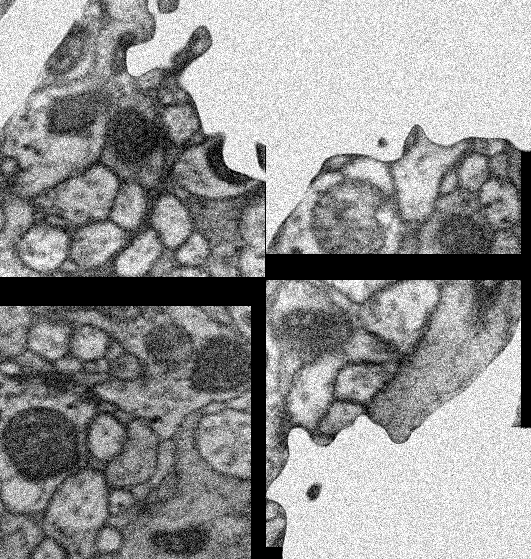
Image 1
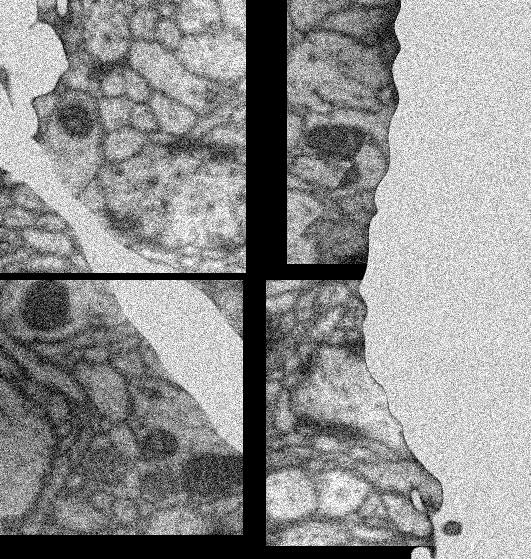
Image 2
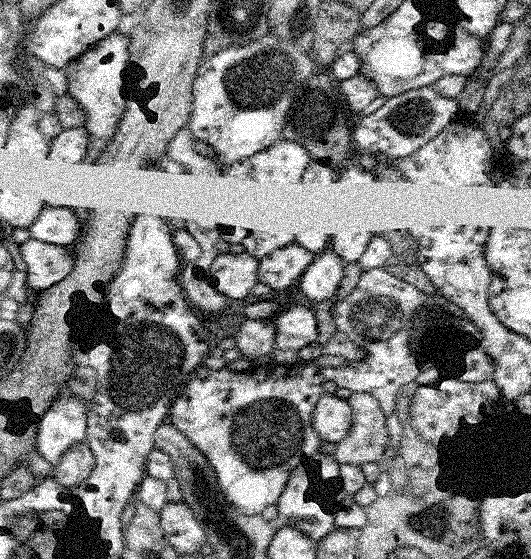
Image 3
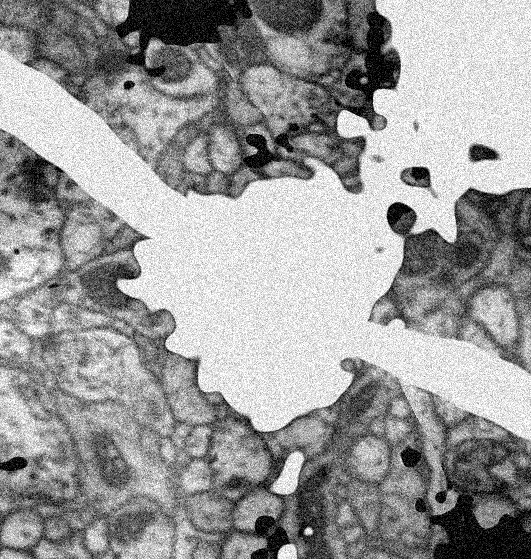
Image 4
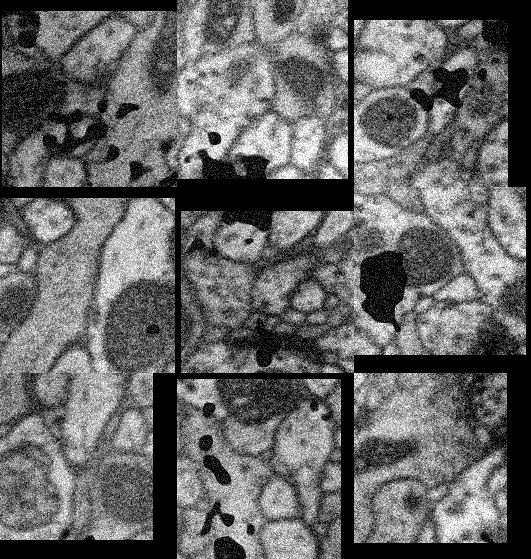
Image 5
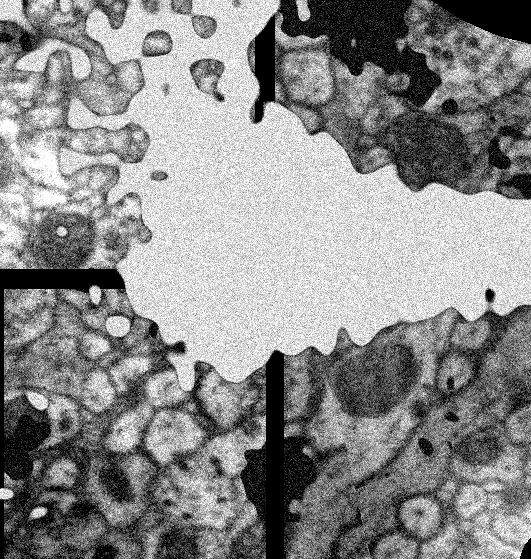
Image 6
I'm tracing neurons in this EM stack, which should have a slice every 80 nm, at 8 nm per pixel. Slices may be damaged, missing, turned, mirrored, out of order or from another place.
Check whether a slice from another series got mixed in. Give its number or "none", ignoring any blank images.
2

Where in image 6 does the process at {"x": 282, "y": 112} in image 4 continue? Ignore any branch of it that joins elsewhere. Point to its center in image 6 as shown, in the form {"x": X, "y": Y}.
{"x": 172, "y": 433}

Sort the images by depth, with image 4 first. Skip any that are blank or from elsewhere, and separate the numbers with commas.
4, 3, 1, 5, 6

